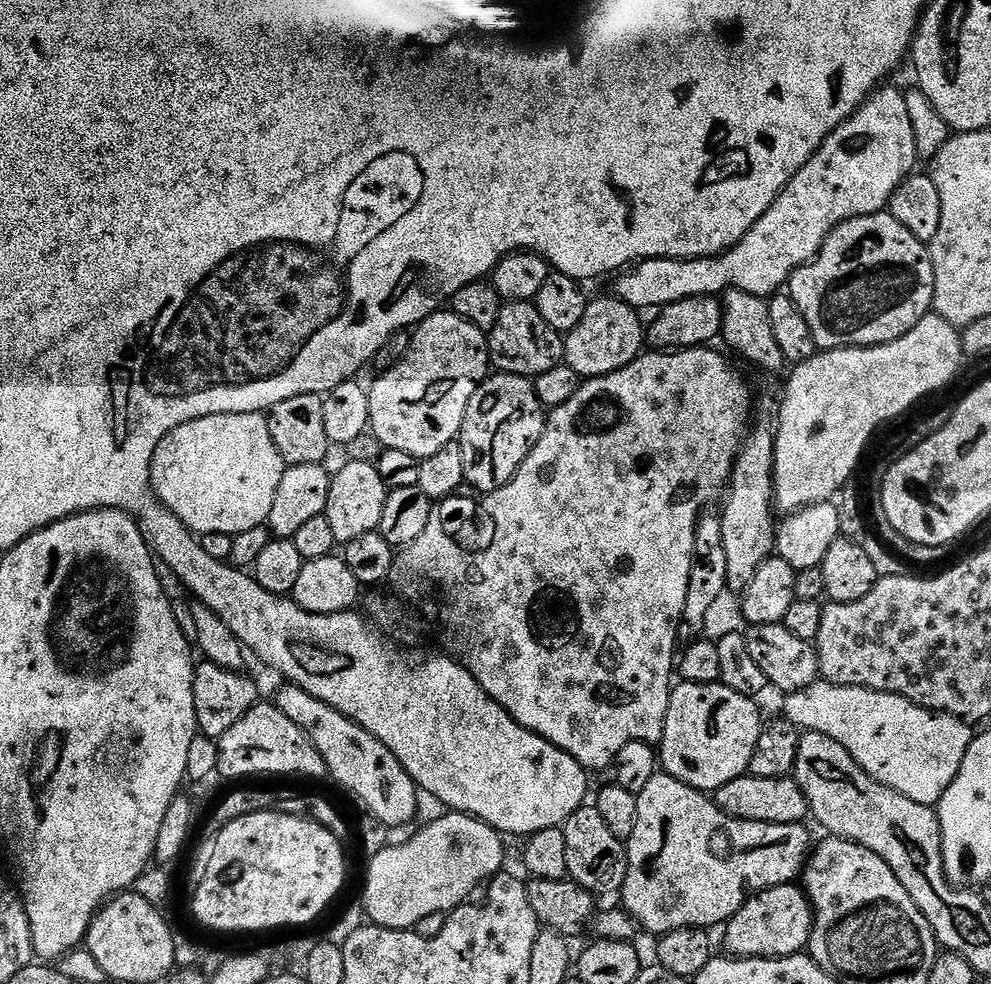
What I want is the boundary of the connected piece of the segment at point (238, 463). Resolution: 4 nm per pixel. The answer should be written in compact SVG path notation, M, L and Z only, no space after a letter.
M229 431L225 437L212 436L209 440L200 440L197 444L192 444L189 448L182 449L181 452L165 466L164 473L162 473L161 476L159 473L158 499L160 503L163 504L172 515L181 520L191 532L197 528L200 528L200 532L237 532L240 531L240 529L252 527L254 524L257 524L257 520L263 520L264 516L269 513L267 504L272 504L272 492L276 492L276 482L280 480L280 465L282 462L283 456L279 453L278 446L272 441L271 435L264 434L264 436L259 436L255 431L249 435L235 435Z

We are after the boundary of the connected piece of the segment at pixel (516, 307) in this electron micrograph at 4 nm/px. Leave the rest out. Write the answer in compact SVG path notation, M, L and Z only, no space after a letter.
M530 302L507 303L501 307L499 318L489 331L486 349L491 367L514 378L518 375L535 378L542 373L548 373L554 366L563 363L566 356L563 335L550 327Z

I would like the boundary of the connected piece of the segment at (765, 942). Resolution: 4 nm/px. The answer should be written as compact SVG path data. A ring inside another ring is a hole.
M783 884L782 886L776 886L772 888L767 888L764 892L761 893L759 897L753 897L748 903L744 904L740 908L740 911L737 915L733 916L730 923L727 925L728 928L728 944L733 948L735 955L740 958L772 958L772 957L782 957L782 956L794 956L797 955L798 949L796 948L799 944L807 945L810 940L810 933L812 930L812 925L814 923L814 912L811 907L811 901L808 899L807 893L797 884Z

